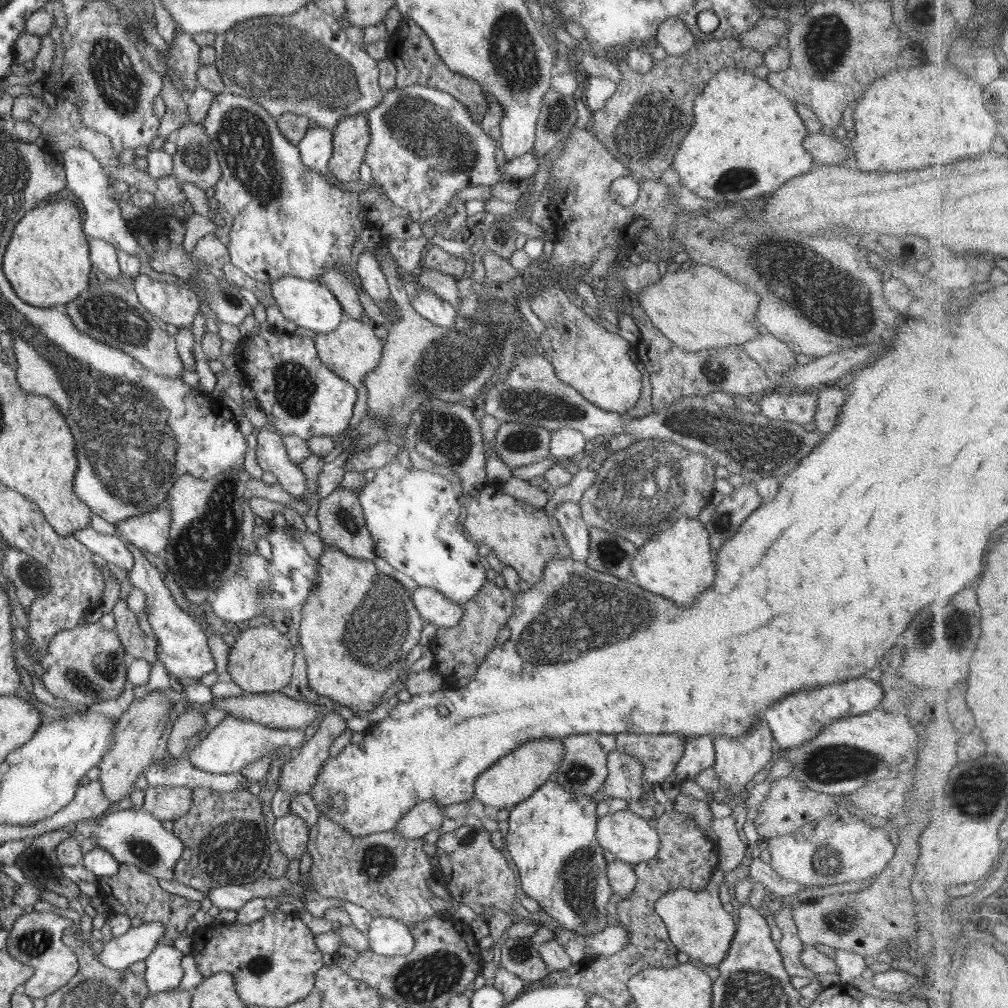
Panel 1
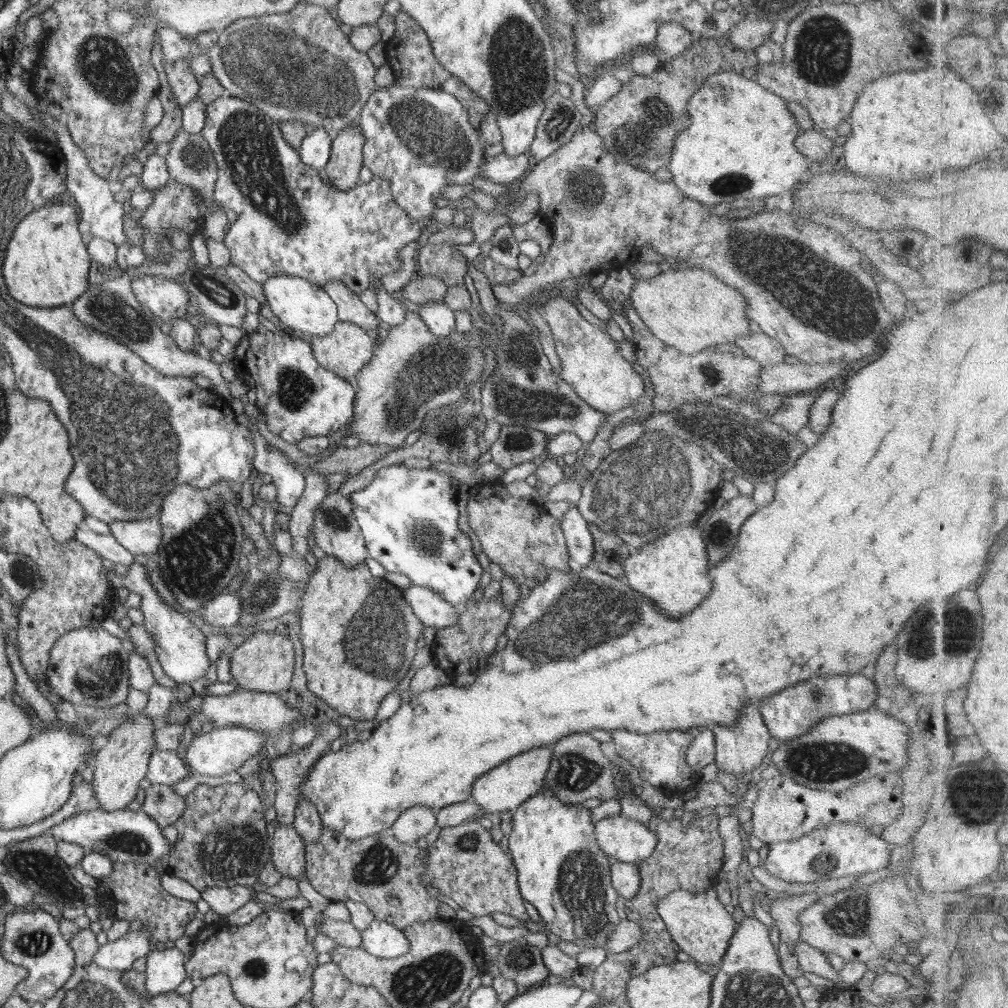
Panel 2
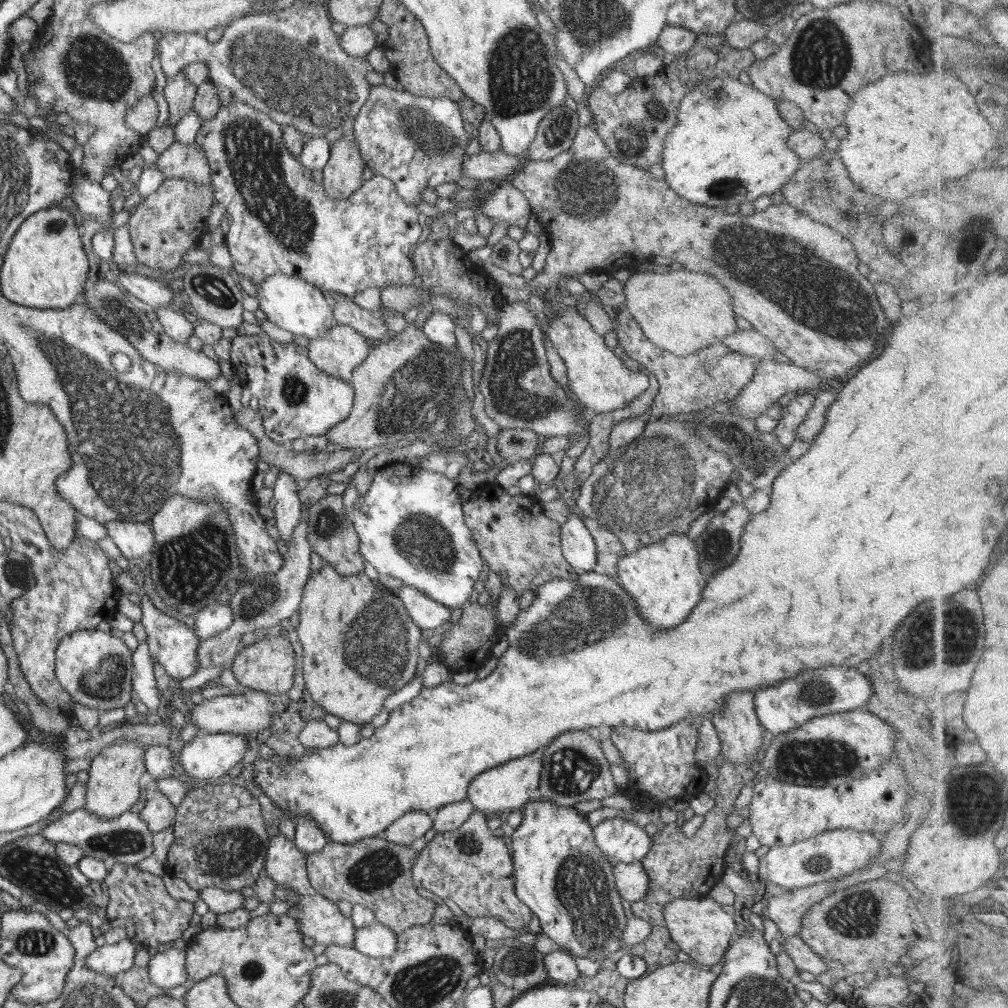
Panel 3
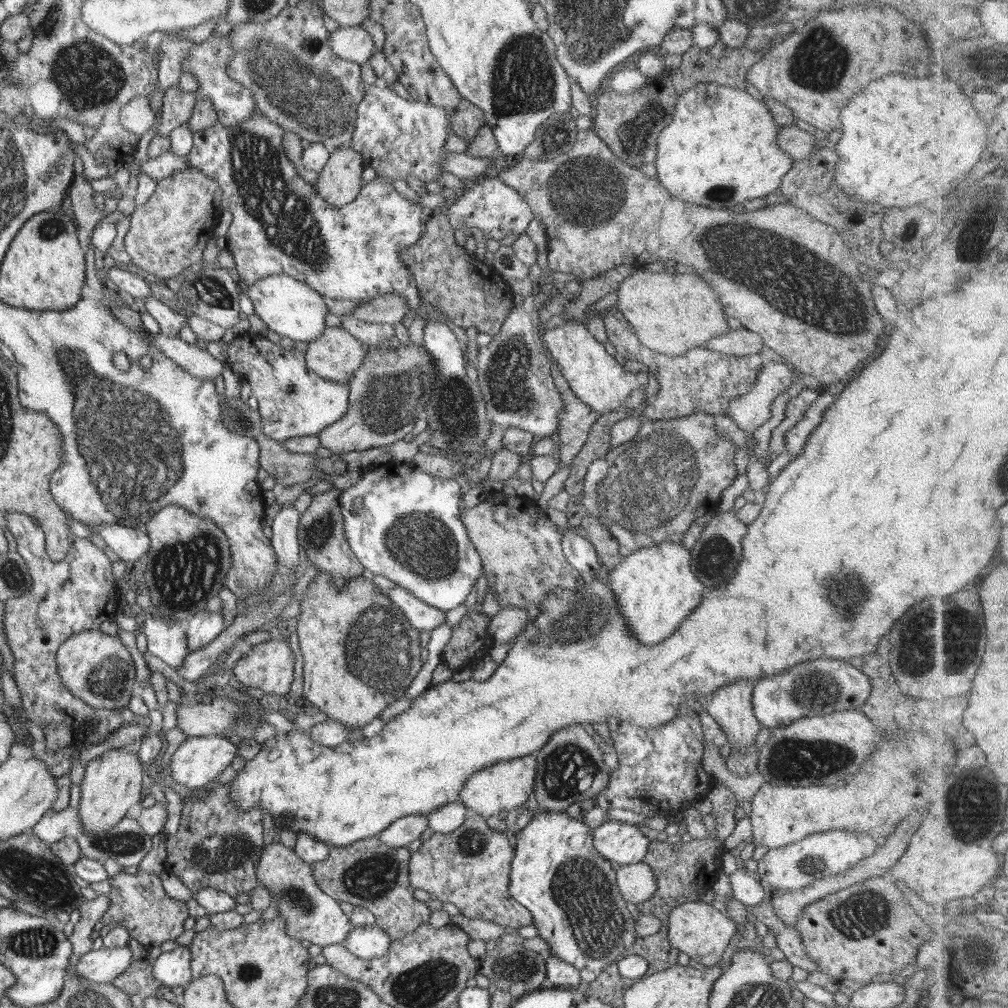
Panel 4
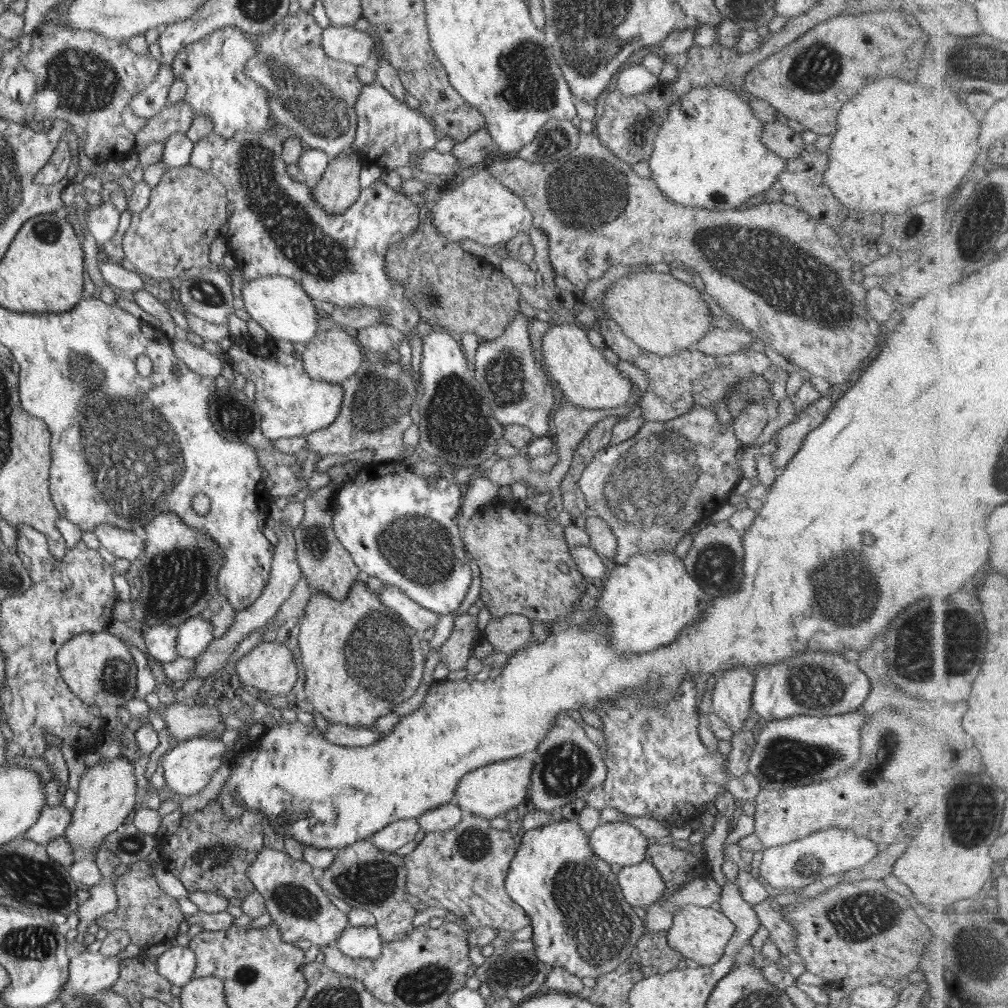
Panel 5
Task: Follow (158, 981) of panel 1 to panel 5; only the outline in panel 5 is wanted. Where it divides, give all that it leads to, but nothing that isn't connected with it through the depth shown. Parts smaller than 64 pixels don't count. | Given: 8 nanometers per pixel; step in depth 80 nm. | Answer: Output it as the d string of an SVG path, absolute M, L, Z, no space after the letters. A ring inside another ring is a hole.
M174 943L173 947L157 956L157 971L160 976L181 988L188 984L196 968L195 952L188 946L182 947Z

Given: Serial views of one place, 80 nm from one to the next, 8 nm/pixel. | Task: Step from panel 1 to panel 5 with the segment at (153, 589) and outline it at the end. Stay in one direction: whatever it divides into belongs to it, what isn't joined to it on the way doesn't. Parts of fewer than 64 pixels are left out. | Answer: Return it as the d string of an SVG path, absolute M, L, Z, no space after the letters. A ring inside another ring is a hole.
M164 624L145 627L144 637L147 654L160 663L170 663L179 658L176 649L176 637L178 637L176 627Z

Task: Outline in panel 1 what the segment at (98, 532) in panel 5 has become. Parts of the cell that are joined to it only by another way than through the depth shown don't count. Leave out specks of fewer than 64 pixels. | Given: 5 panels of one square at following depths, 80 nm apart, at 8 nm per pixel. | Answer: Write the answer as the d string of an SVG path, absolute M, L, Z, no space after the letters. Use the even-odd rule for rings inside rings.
M168 499L150 512L139 514L116 523L116 534L137 546L138 549L150 554L162 554L168 544L171 529L171 508Z

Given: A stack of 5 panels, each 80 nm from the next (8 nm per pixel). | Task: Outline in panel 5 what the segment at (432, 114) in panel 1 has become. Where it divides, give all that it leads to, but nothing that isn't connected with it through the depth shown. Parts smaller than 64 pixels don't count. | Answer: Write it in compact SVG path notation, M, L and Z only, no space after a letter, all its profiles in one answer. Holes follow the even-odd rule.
M377 81L363 85L355 104L355 111L357 114L356 140L351 150L357 154L363 167L374 165L388 173L396 171L400 167L412 168L412 161L418 157L418 154L432 151L436 142L440 140L432 122L420 114L419 108L408 107L404 101L399 101L393 97Z

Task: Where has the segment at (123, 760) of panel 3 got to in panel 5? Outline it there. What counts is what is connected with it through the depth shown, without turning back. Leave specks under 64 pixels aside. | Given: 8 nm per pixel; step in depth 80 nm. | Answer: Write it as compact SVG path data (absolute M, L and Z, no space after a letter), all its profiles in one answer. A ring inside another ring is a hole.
M119 754L113 759L103 758L98 764L86 768L79 780L78 798L71 813L72 820L64 834L72 845L73 854L78 857L90 857L86 850L94 850L104 837L118 830L141 804L138 796L138 786L134 775L132 761Z

